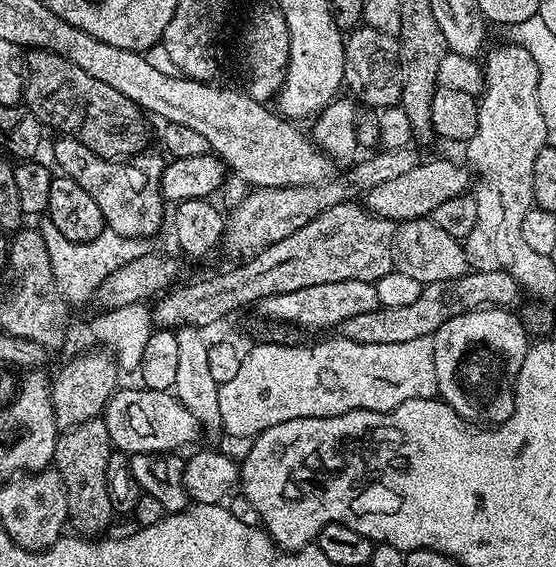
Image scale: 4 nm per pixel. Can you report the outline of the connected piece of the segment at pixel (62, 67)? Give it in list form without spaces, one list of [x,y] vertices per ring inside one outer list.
[[[28,50],[22,102],[39,118],[44,128],[51,127],[60,136],[68,135],[93,149],[102,159],[127,161],[140,154],[147,143],[148,116],[125,93],[89,77],[73,61],[65,61],[52,51]]]

